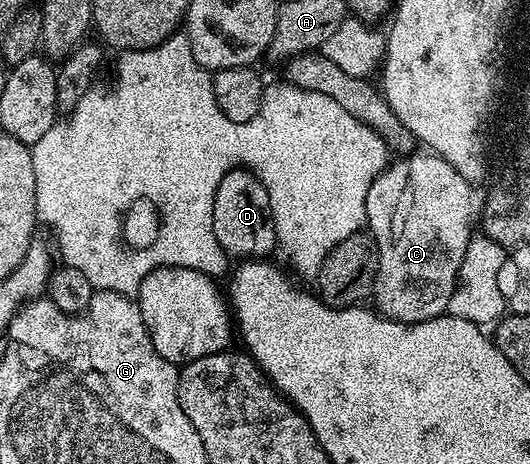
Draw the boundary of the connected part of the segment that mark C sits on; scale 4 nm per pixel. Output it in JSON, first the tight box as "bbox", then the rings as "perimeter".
{"bbox":[366,151,470,325],"perimeter":[[[431,151],[421,153],[423,157],[419,153],[393,160],[366,195],[370,232],[380,245],[378,283],[372,289],[375,308],[379,316],[407,325],[417,325],[447,310],[470,240],[469,182],[461,181],[446,159]]]}

